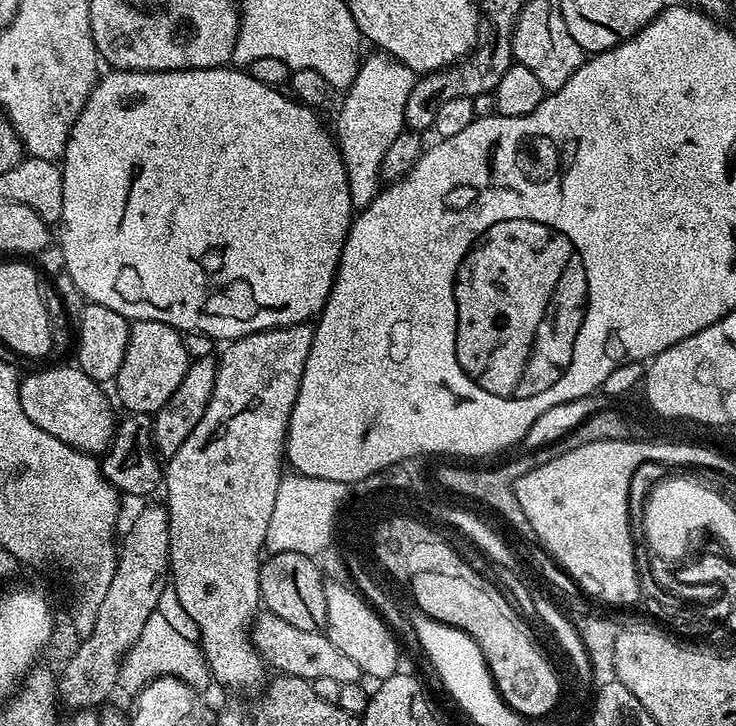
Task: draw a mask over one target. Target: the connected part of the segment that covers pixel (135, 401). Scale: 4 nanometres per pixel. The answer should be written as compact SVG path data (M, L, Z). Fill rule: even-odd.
M133 320L128 325L126 358L122 358L122 366L114 381L115 399L120 399L128 407L129 413L155 414L159 408L166 406L166 402L170 402L174 390L182 386L182 378L186 378L189 363L183 335L178 329L166 326L166 322Z

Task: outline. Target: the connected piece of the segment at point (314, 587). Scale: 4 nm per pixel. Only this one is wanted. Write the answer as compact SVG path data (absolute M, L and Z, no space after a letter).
M274 553L260 565L260 598L263 607L278 614L298 630L321 631L326 625L326 576L320 573L317 561L298 553Z

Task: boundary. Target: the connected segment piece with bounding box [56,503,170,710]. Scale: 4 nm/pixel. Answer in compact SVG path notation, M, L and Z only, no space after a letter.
M163 503L152 504L144 508L132 520L128 533L123 536L118 544L116 569L114 578L110 578L110 586L102 598L102 606L96 611L96 621L88 636L83 637L76 648L76 653L64 664L64 669L59 670L56 682L59 703L68 710L99 709L99 704L104 704L116 692L119 682L119 668L124 656L134 642L138 642L138 634L142 634L142 626L146 626L153 619L156 607L164 596L164 588L170 584L170 569L168 567L168 510Z

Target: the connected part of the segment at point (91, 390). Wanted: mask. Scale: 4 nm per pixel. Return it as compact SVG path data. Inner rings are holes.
M79 366L48 368L21 379L20 401L22 410L26 410L26 418L30 418L34 426L46 430L46 434L54 434L54 438L80 452L103 454L108 451L108 444L116 432L118 416L112 413L113 401L108 401L100 388L103 387Z

